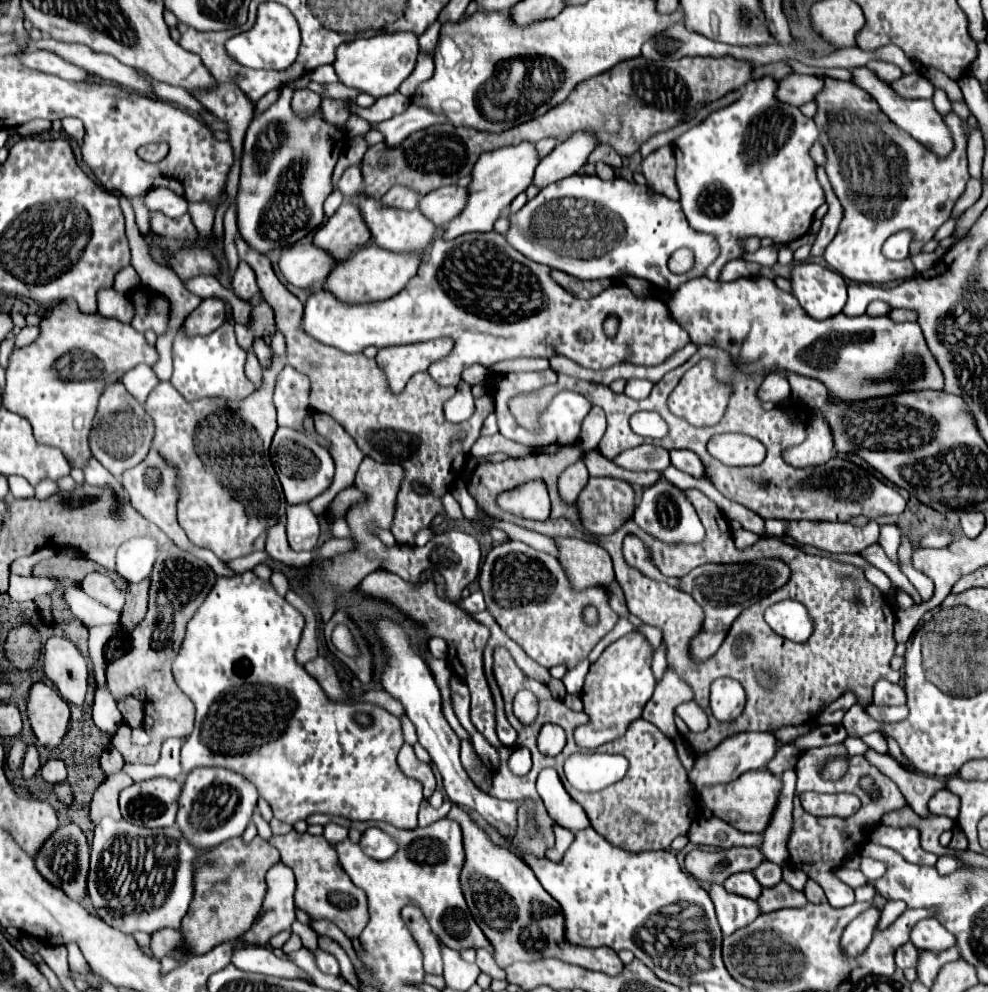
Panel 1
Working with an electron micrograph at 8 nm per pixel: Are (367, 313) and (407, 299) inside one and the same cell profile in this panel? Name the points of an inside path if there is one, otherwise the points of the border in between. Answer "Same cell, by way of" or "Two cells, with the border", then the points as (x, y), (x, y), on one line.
Same cell, by way of (387, 307)

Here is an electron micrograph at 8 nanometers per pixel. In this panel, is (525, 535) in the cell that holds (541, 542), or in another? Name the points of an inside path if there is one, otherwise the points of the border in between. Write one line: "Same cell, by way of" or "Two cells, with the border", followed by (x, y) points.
Same cell, by way of (533, 539)

